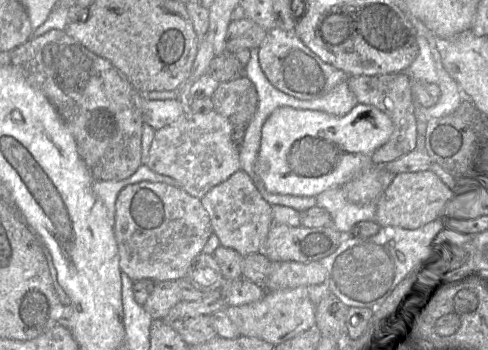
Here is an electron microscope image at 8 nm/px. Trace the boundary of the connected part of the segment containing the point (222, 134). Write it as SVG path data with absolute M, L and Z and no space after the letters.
M188 109L175 121L172 123L155 130L155 134L149 149L147 163L146 165L154 172L172 177L176 181L181 184L181 188L183 188L189 195L201 199L211 188L217 186L218 184L227 180L231 175L236 173L240 170L240 162L239 162L239 152L238 147L236 147L231 138L231 131L232 131L232 124L230 121L224 117L223 115L219 114L214 109L207 112L207 113L194 113Z

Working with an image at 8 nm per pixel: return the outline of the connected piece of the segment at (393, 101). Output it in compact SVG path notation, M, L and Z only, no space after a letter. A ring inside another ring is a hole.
M405 72L348 77L346 83L357 98L358 103L378 108L393 123L393 132L389 140L376 149L371 156L374 165L384 166L386 163L399 159L416 149L417 127L414 101L411 92L411 80Z

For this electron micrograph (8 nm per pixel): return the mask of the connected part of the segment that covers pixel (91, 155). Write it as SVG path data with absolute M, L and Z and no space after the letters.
M52 29L33 36L11 52L11 64L25 81L40 90L55 107L71 131L79 154L95 180L121 180L131 176L141 165L143 119L138 109L138 91L108 60L92 53L64 30Z

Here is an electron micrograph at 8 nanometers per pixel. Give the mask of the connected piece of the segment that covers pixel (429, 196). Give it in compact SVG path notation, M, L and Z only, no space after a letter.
M430 170L396 174L391 184L382 192L376 202L374 221L380 227L393 226L409 230L417 229L447 216L449 209L458 198Z

